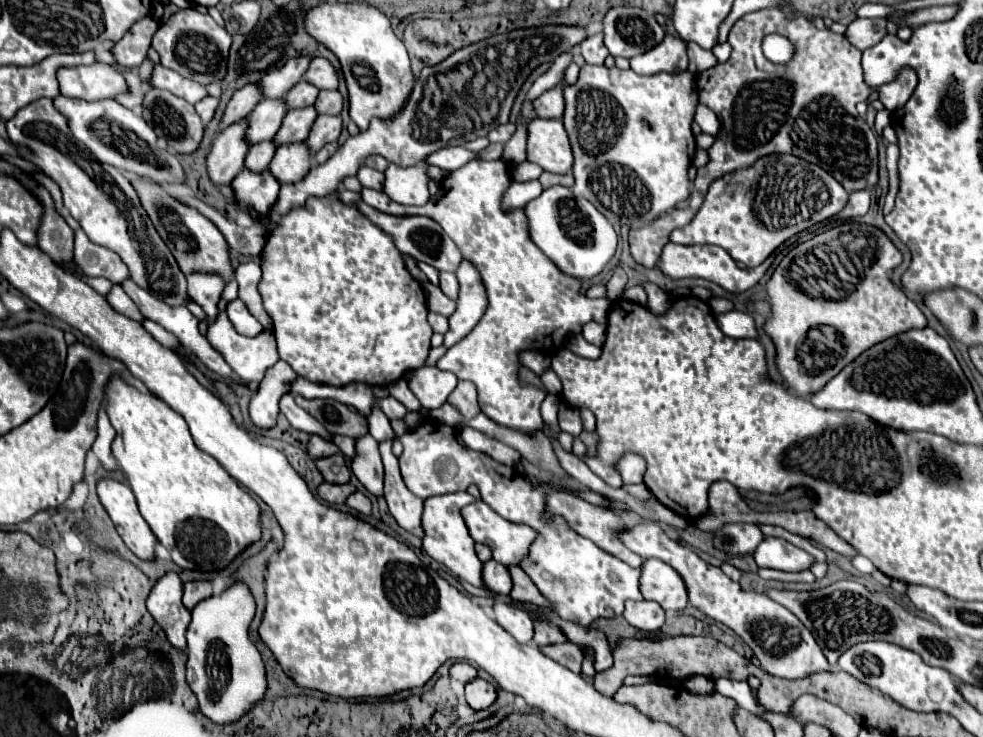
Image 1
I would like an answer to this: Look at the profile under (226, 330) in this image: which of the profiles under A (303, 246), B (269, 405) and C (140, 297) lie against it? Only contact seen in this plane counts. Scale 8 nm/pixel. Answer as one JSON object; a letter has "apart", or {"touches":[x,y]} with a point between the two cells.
{"A":{"touches":[275,343]},"B":{"touches":[268,369]},"C":{"touches":[222,357]}}

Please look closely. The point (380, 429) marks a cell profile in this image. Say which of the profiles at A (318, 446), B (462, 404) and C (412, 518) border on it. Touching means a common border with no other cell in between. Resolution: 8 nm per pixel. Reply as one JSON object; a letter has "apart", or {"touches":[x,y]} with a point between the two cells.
{"A":"apart","B":"apart","C":{"touches":[385,440]}}

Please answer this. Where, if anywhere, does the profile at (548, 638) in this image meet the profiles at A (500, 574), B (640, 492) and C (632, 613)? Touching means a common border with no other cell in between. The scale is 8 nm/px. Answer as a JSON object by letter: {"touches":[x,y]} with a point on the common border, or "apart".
{"A":"apart","B":"apart","C":"apart"}

